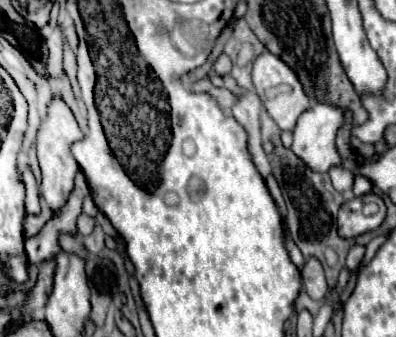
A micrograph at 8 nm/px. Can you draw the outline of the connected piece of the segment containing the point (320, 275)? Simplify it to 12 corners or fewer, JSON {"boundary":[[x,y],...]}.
{"boundary":[[308,259],[302,281],[316,301],[328,293],[324,269],[318,259]]}

